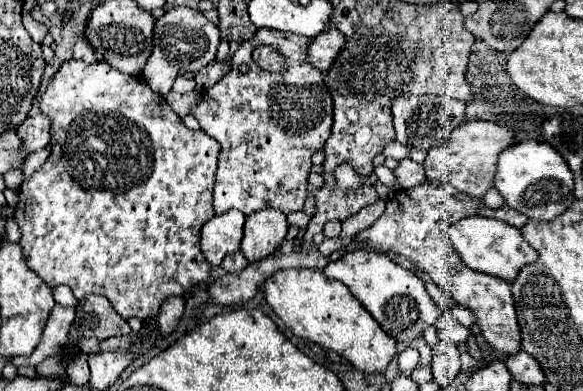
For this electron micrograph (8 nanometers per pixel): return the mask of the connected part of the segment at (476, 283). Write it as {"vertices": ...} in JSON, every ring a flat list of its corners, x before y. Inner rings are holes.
{"vertices":[[425,181,413,189,397,191,387,201,385,213,369,229,363,229,345,251,357,249,359,241,369,241,377,251,397,253,417,263,447,295,455,299,457,305,469,309,477,317,477,325,481,327,481,335,485,337,491,353,489,357,485,357,485,361,493,363,521,351,521,329,515,317,511,285,499,277,469,269,461,261,449,239,443,235,443,229,447,229,455,221,467,215,477,215,479,205,481,199,467,197,465,193,455,191,455,187,451,185]]}

